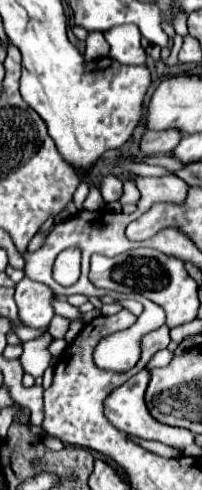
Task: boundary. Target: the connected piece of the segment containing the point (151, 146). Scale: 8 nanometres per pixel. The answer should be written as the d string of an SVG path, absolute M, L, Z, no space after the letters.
M175 129L167 131L147 131L141 139L141 149L145 155L157 155L157 153L169 153L175 149L175 143L183 139L183 133L177 133Z

